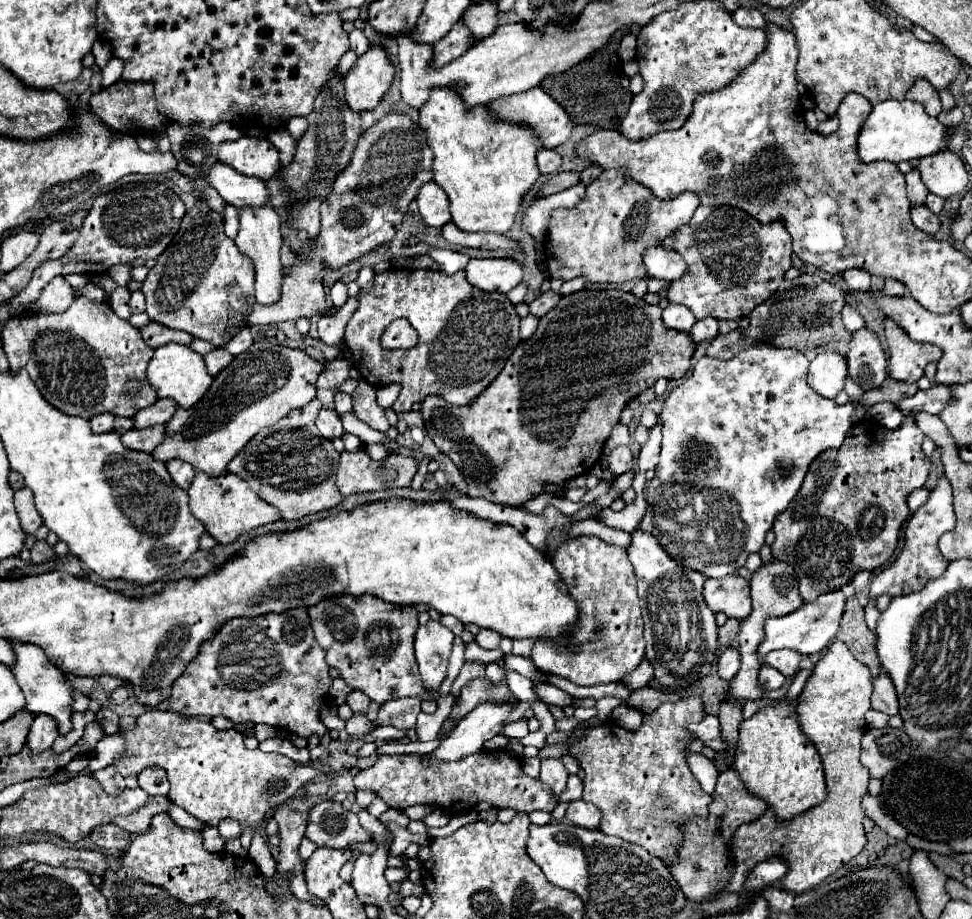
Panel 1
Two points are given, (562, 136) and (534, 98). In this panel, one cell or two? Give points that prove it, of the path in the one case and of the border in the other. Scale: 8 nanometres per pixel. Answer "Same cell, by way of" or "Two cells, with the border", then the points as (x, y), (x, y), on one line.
Same cell, by way of (551, 125)

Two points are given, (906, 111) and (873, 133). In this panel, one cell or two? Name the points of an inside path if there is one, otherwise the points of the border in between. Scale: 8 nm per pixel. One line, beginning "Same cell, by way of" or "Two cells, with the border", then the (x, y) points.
Same cell, by way of (905, 117), (890, 130)

